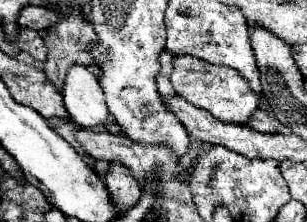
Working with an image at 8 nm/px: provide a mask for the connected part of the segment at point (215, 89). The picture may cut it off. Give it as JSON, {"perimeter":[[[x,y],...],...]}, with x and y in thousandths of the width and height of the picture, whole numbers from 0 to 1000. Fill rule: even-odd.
{"perimeter":[[[590,248],[564,266],[564,401],[577,428],[590,428],[603,455],[674,491],[694,527],[707,527],[713,545],[733,554],[805,554],[805,536],[818,536],[824,500],[844,482],[844,428],[831,428],[818,410],[818,392],[805,392],[805,365],[792,356],[792,338],[779,338],[779,320],[752,311],[752,302],[713,302],[713,293],[687,293],[661,266],[622,257],[622,248]]]}

